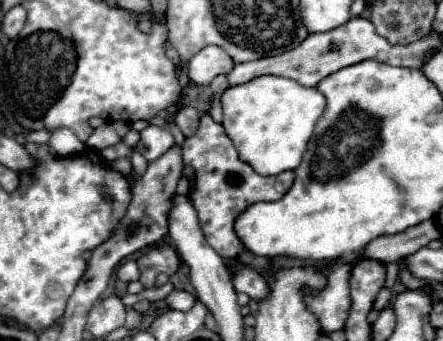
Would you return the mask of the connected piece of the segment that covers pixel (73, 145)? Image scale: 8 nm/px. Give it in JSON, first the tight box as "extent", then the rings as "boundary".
{"extent":[46,129,84,157],"boundary":[[[58,129],[52,133],[46,147],[54,157],[70,157],[80,153],[84,149],[84,143],[70,129]]]}

